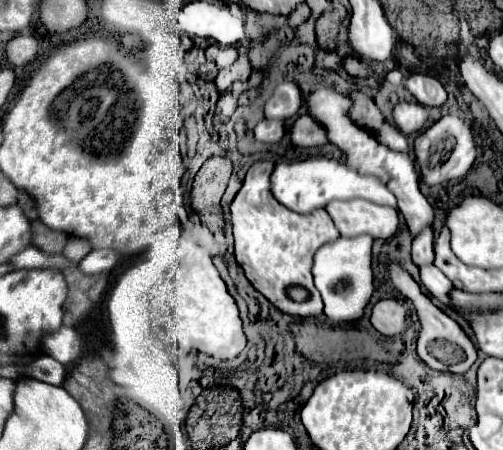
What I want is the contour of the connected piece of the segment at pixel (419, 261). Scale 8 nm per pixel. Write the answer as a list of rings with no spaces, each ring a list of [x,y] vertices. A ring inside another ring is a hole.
[[[426,227],[426,231],[422,231],[422,235],[418,235],[418,239],[412,241],[412,261],[418,267],[424,265],[432,265],[434,263],[434,235],[432,235],[432,227]]]

